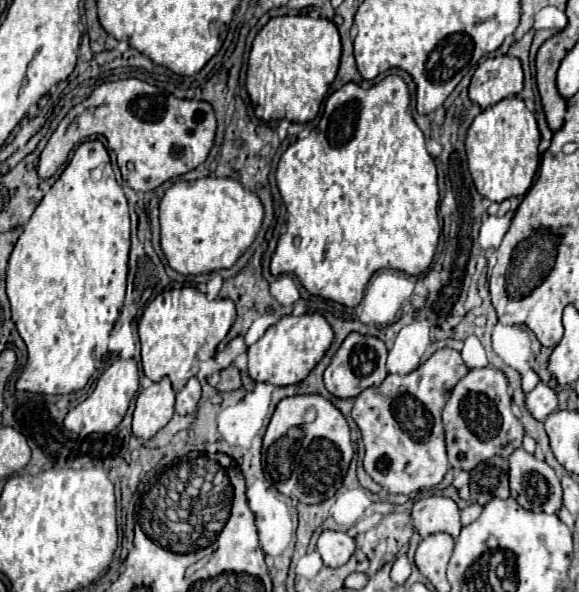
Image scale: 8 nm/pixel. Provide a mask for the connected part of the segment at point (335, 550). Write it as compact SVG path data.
M322 531L316 549L326 567L340 567L350 559L356 545L354 539L344 531Z

